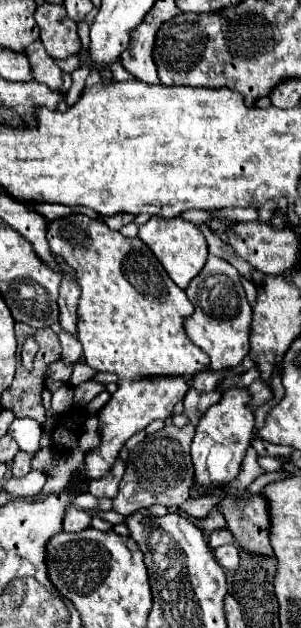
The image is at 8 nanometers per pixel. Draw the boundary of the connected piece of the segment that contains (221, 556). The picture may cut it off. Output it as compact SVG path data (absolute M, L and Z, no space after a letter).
M222 545L218 549L214 549L214 557L216 561L226 567L226 569L236 569L238 567L238 561L240 561L240 555L238 555L238 549L236 545Z

